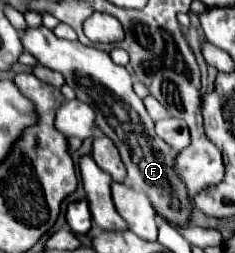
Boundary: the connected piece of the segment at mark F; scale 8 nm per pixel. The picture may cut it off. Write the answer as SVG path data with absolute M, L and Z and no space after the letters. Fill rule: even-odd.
M28 28L22 34L22 46L30 52L40 64L58 70L64 74L66 84L76 90L78 100L92 104L96 112L98 128L116 144L120 156L128 170L128 182L132 188L142 190L158 216L162 216L172 226L184 226L192 220L194 202L188 194L184 180L176 170L176 152L154 132L154 120L148 116L144 102L132 90L132 76L124 66L112 62L110 54L98 48L90 48L76 42L60 40L52 30ZM68 66L78 66L68 72Z

